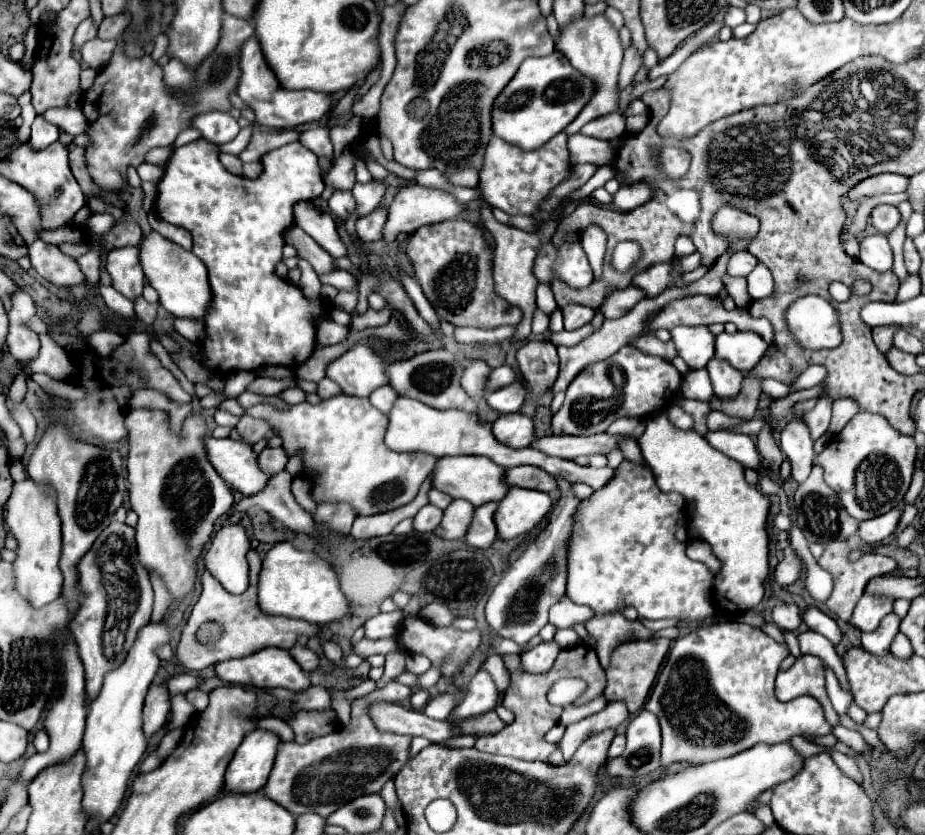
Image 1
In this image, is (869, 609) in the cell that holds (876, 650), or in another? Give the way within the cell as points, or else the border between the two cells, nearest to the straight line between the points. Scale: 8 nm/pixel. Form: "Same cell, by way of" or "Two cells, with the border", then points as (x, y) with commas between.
Two cells, with the border (862, 633), (866, 631), (876, 630), (879, 627), (881, 620), (883, 620), (883, 618), (885, 618), (887, 614), (892, 613)

